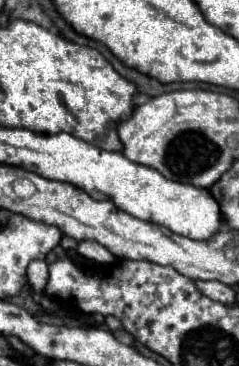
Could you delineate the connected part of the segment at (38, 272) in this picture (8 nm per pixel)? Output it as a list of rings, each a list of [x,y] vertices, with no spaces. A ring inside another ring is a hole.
[[[32,261],[26,269],[26,279],[28,279],[30,287],[36,293],[42,293],[44,285],[48,283],[48,265],[46,265],[46,261]]]

